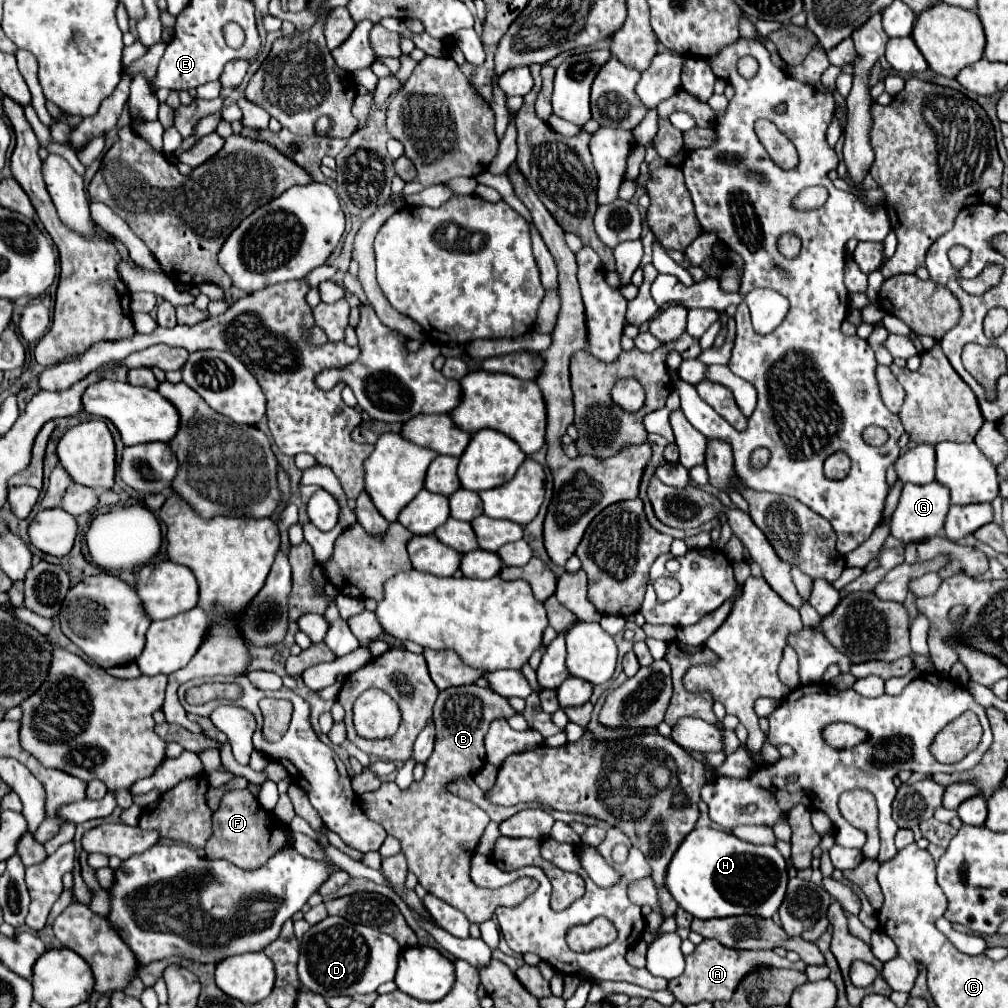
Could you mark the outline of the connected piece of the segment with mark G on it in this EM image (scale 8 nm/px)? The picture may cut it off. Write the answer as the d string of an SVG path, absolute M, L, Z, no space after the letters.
M938 481L928 485L914 485L906 483L902 489L900 503L892 515L892 535L902 543L918 543L930 539L932 535L940 535L944 531L944 519L950 509L950 491Z

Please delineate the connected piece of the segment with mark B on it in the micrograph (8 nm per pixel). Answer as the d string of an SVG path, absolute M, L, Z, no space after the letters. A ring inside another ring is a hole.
M462 685L440 691L434 705L436 745L428 757L424 779L412 783L406 791L398 789L396 783L384 781L380 789L360 797L362 811L372 821L380 821L380 825L386 827L386 833L402 843L408 871L418 877L418 883L428 893L466 913L472 923L492 919L494 909L500 905L518 905L518 901L538 887L534 879L520 879L518 883L506 885L504 891L486 891L470 881L470 857L474 855L490 817L478 805L446 791L446 785L454 781L454 777L474 777L480 771L486 757L484 735L494 719L504 717L504 711L512 711L510 703L490 689Z

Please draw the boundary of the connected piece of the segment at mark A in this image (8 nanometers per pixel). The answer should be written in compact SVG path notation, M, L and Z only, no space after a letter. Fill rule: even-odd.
M704 939L700 947L692 955L686 957L686 969L680 977L672 979L668 983L668 989L674 993L674 997L686 1007L690 1003L700 1003L700 1001L726 1001L732 999L740 979L750 975L752 971L760 967L786 967L788 969L788 959L778 957L774 951L736 951L730 947L724 947L716 939Z

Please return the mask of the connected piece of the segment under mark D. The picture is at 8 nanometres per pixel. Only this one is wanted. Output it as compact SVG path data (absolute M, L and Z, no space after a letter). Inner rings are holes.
M326 917L310 927L300 943L298 975L306 989L324 997L372 993L378 985L394 981L400 951L396 939L378 929L348 923L344 917Z

